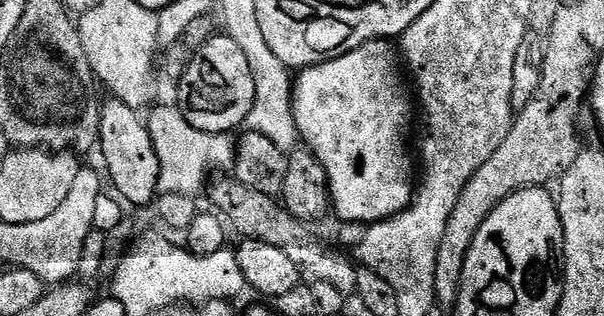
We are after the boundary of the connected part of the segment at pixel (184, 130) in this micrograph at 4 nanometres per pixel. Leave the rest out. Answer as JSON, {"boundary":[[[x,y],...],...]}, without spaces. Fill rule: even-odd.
{"boundary":[[[176,104],[155,105],[148,110],[150,113],[147,124],[153,140],[153,150],[161,164],[157,188],[161,193],[182,193],[193,197],[200,189],[202,192],[207,181],[205,172],[208,169],[228,170],[232,166],[235,156],[234,142],[229,133],[204,133],[193,129]]]}

